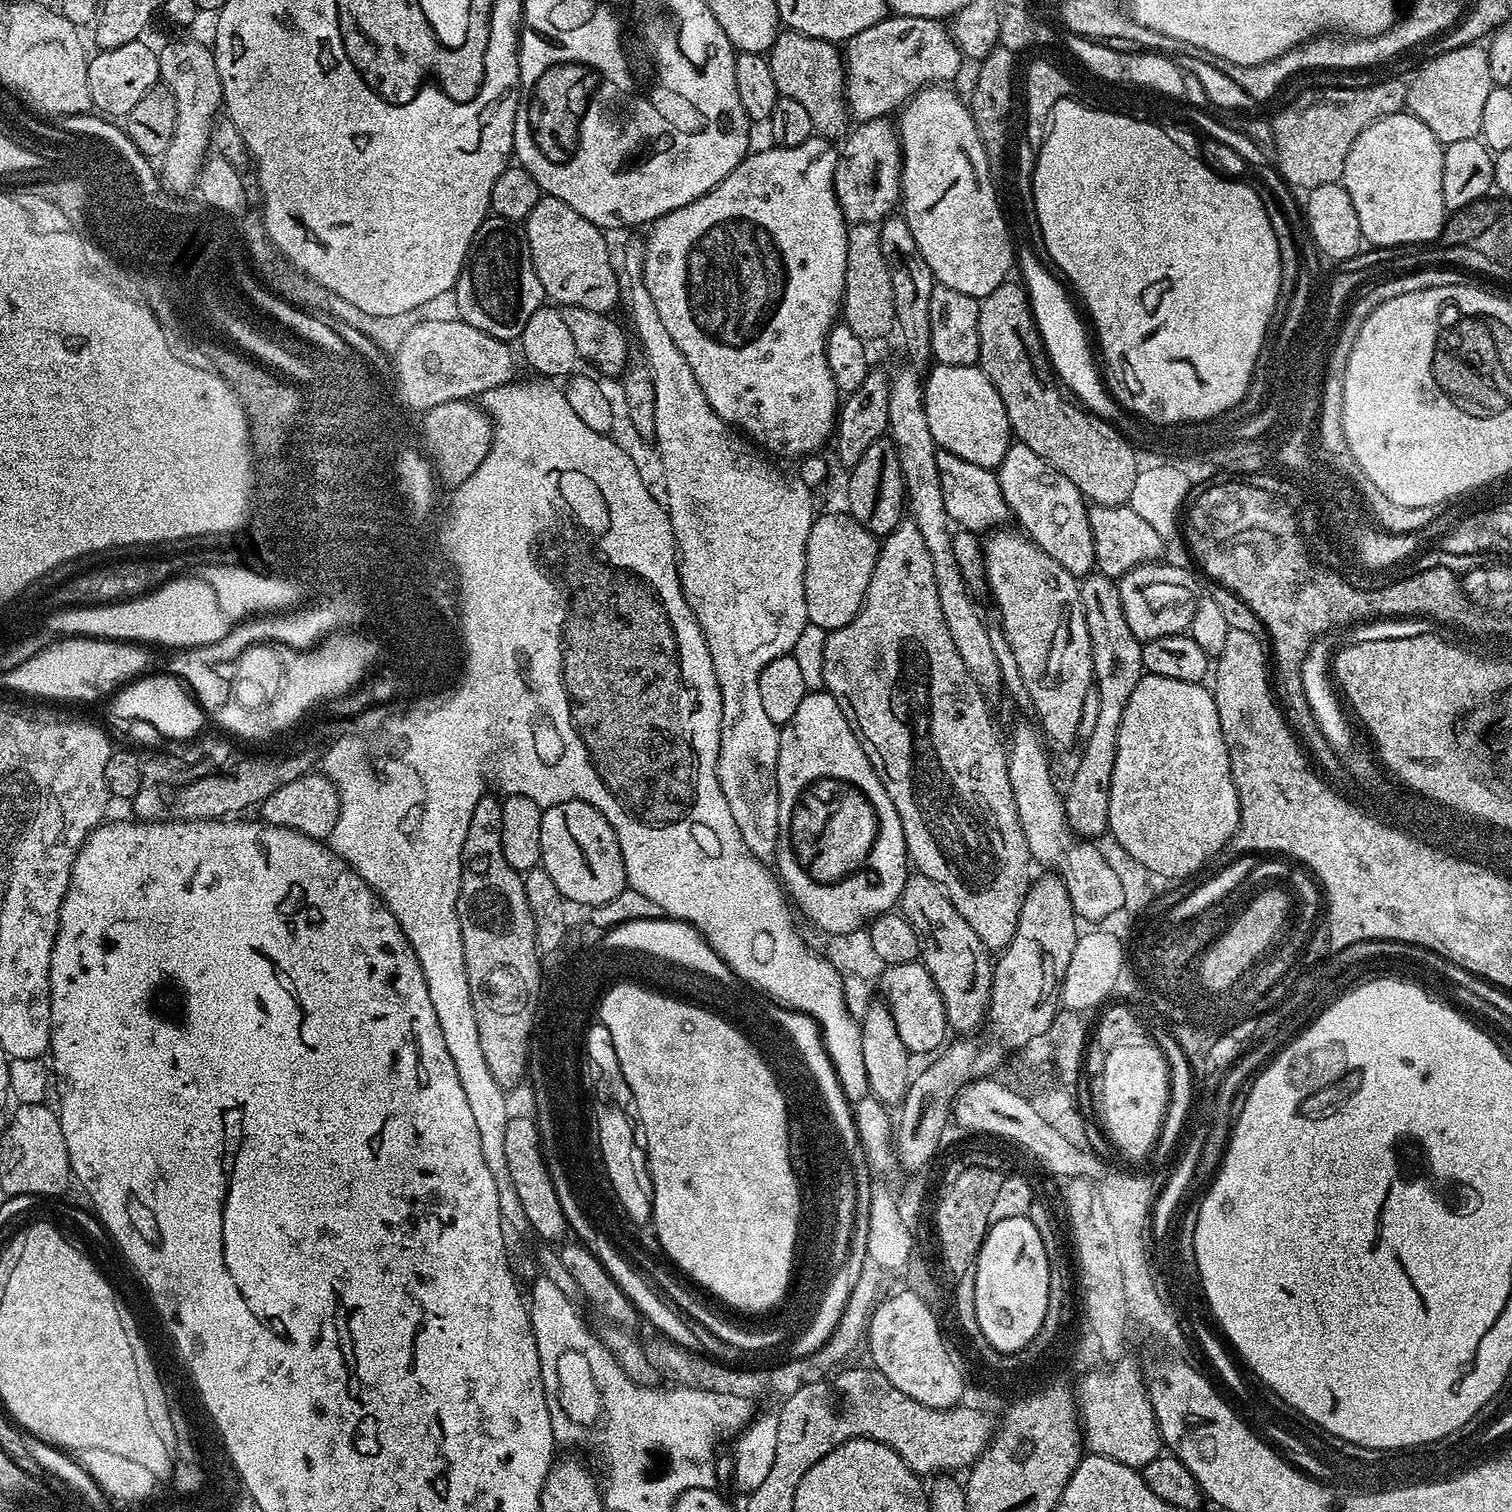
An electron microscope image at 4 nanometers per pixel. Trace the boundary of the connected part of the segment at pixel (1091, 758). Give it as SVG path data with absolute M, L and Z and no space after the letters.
M1089 574L1080 580L1080 593L1086 614L1086 630L1090 630L1092 675L1094 690L1098 694L1099 713L1094 734L1086 737L1080 761L1072 772L1072 781L1063 797L1068 826L1072 832L1080 838L1096 838L1092 836L1108 832L1110 782L1114 774L1122 714L1126 710L1126 702L1130 702L1130 694L1134 694L1134 686L1138 686L1146 673L1142 662L1144 646L1142 641L1134 638L1134 633L1126 622L1126 614L1122 612L1119 583L1110 576Z

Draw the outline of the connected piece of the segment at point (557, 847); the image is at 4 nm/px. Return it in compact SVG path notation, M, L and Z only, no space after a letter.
M581 800L558 802L543 809L540 864L572 906L588 904L593 909L629 887L622 850L610 822L597 808Z

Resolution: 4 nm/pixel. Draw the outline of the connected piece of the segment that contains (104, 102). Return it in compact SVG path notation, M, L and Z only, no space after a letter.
M143 39L126 42L126 46L105 48L89 59L86 82L90 82L92 107L108 118L127 117L134 105L160 80L160 58L157 49Z

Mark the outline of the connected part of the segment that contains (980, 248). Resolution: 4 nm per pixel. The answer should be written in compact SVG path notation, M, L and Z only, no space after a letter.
M929 86L921 88L907 104L899 109L898 135L900 137L900 150L902 163L900 166L900 194L902 197L902 215L910 226L910 234L914 234L914 242L918 242L918 250L922 250L922 259L926 266L930 266L935 283L950 286L950 290L962 290L962 294L970 294L977 298L983 298L990 294L999 284L1009 279L1008 271L1014 268L1014 245L1008 237L1010 235L1009 221L1001 211L1001 203L996 195L995 186L992 185L991 170L988 168L986 150L982 146L982 138L976 129L976 123L972 117L971 107L956 92L951 92L948 86Z

